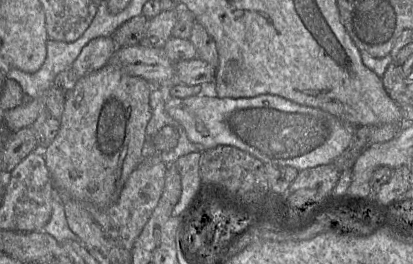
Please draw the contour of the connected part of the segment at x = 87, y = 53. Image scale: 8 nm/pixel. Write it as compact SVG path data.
M99 37L88 42L72 65L77 78L81 78L105 66L118 46L112 37Z

